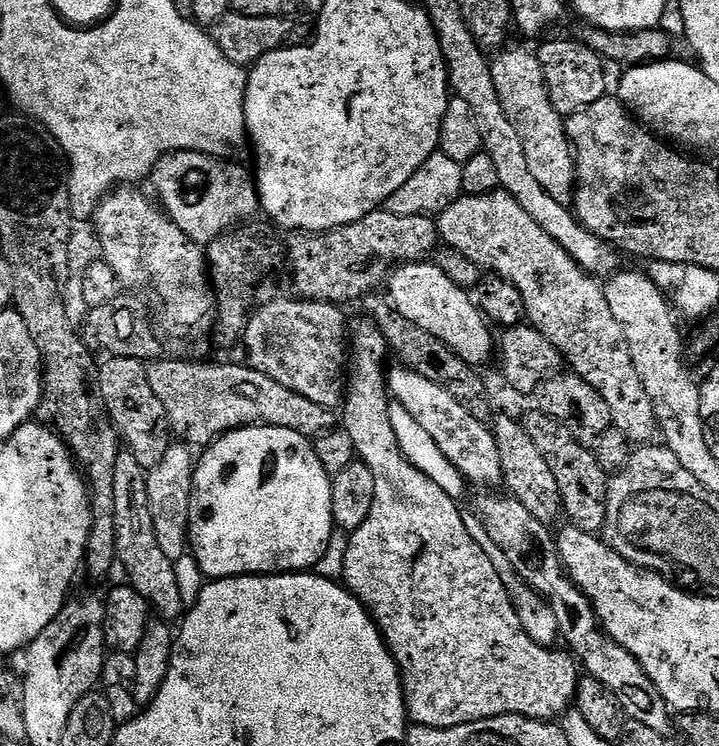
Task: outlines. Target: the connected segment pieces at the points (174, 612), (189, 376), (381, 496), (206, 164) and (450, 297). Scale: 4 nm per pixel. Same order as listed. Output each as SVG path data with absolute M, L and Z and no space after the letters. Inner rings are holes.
M117 509L117 559L128 574L129 587L142 594L144 600L155 611L157 609L165 621L179 621L184 612L184 603L178 590L175 563L158 546L151 523L135 526L133 520L126 515L128 514L125 509Z
M166 359L155 361L149 369L151 389L164 406L169 431L189 447L202 450L227 432L262 424L292 429L309 438L337 425L333 409L313 403L249 365Z
M363 319L358 321L356 325L353 323L350 328L350 375L346 380L346 403L342 408L342 411L344 410L342 428L353 439L355 455L363 460L366 466L370 466L370 470L374 474L374 504L370 506L370 514L366 518L366 522L362 522L362 526L358 526L358 530L347 537L348 549L344 552L343 583L348 591L368 609L372 619L376 622L376 627L380 629L384 643L388 645L389 652L392 653L397 666L400 667L400 678L404 686L404 703L408 706L408 714L413 725L421 728L449 728L495 716L528 716L532 720L555 721L573 707L576 699L578 675L576 676L576 664L571 660L573 657L567 651L560 652L557 656L548 656L550 652L547 647L535 644L527 636L526 631L522 628L522 622L519 621L518 614L515 612L513 597L509 595L508 587L499 578L498 571L495 570L487 554L483 552L477 538L475 540L468 533L468 528L464 525L463 518L460 517L459 507L461 505L448 497L441 486L436 486L427 473L404 455L396 433L392 429L390 411L388 412L390 395L386 387L386 368L380 365L387 356L390 356L388 342L373 319Z
M174 152L157 163L150 183L160 195L159 203L170 219L196 244L208 246L212 241L241 222L258 208L258 189L254 176L240 164L223 164L223 159L200 152Z
M413 261L398 268L400 280L404 280L404 288L400 288L400 304L394 308L398 313L434 334L471 366L484 363L491 352L493 355L494 336L490 334L491 327L465 289L452 282L434 262Z

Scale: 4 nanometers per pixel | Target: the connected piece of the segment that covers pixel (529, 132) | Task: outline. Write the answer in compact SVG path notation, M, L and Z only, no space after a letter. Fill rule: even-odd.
M510 48L495 56L490 64L494 86L503 109L521 138L532 175L547 193L569 195L576 184L574 150L566 136L568 130L563 115L556 111L549 98L539 57L535 53L522 54Z

